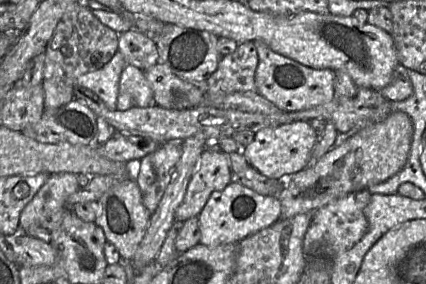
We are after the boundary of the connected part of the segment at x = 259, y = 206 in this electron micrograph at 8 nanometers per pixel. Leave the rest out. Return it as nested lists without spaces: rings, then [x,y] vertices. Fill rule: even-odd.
[[[232,180],[223,190],[214,191],[198,215],[200,243],[208,247],[237,244],[246,237],[270,227],[280,218],[281,204],[275,196],[258,194]]]

